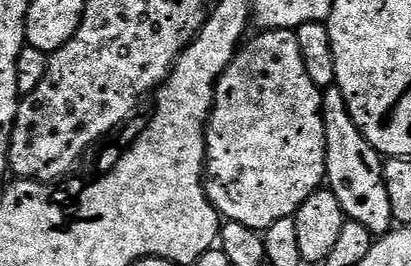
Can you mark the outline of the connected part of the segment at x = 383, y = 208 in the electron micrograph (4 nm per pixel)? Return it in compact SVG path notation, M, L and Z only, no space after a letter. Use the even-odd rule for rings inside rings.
M336 85L323 90L323 123L327 141L326 185L335 193L337 200L341 200L341 208L350 221L365 224L365 228L376 236L390 234L395 217L383 175L384 155L375 150L361 128L357 128L345 104L345 96Z

